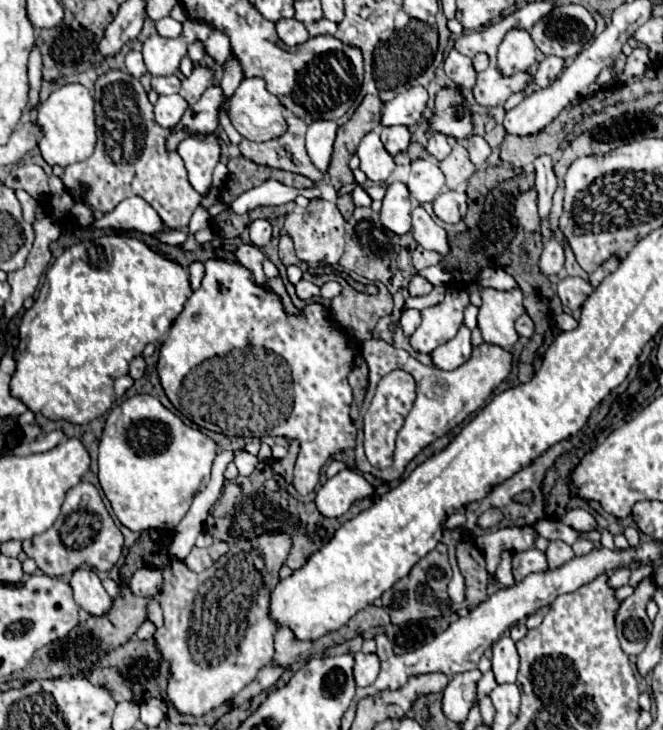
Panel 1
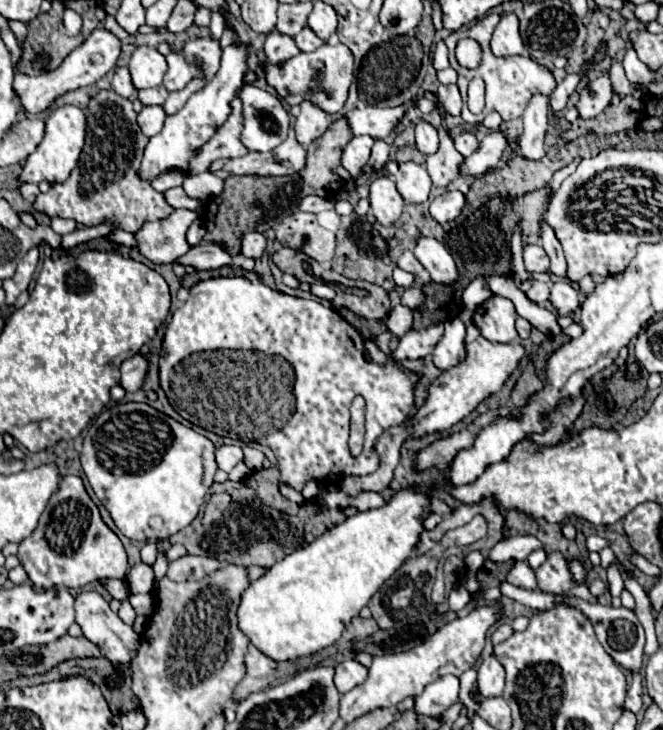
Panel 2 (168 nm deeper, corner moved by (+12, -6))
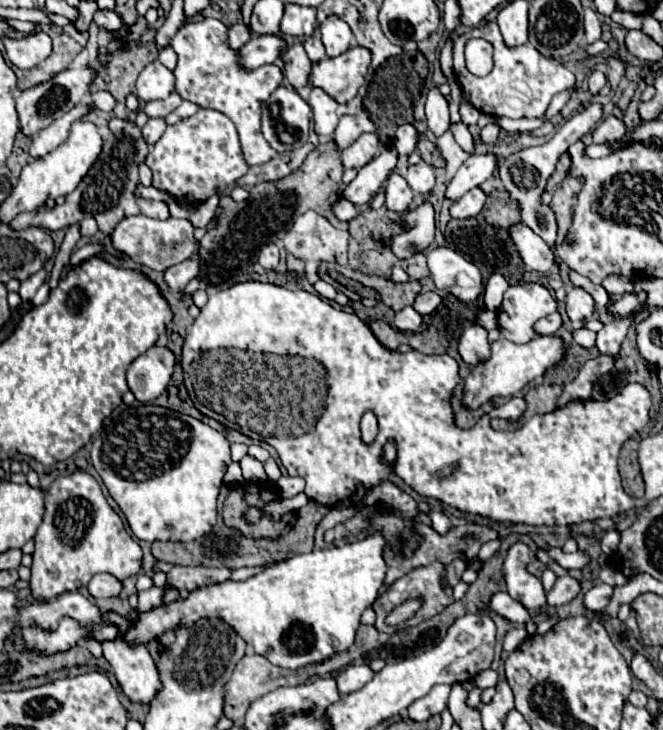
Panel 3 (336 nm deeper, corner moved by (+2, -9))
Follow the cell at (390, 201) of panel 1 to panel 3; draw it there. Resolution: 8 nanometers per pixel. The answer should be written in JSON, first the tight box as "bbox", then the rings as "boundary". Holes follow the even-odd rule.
{"bbox":[386,173,412,213],"boundary":[[[392,173],[386,181],[386,207],[396,213],[404,213],[412,203],[412,189],[404,177]]]}

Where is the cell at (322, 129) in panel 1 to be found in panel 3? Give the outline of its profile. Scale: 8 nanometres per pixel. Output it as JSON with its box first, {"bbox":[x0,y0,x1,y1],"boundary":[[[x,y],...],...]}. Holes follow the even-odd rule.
{"bbox":[308,87,338,135],"boundary":[[[312,87],[310,97],[308,97],[308,105],[314,111],[316,133],[318,135],[332,135],[338,125],[338,115],[336,115],[338,103],[324,89]]]}

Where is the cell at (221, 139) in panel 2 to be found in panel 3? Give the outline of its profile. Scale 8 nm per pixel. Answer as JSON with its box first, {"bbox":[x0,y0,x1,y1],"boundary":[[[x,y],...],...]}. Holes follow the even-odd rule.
{"bbox":[174,17,284,165],"boundary":[[[194,17],[188,19],[174,35],[174,37],[186,37],[182,39],[186,43],[184,49],[178,49],[178,65],[174,69],[176,93],[186,101],[196,103],[198,107],[216,109],[226,117],[230,117],[230,121],[238,129],[240,145],[248,165],[262,165],[278,155],[274,149],[270,149],[270,143],[262,137],[260,115],[262,115],[262,105],[268,101],[272,91],[284,79],[282,69],[274,63],[262,65],[252,71],[242,69],[240,53],[226,43],[228,41],[226,29],[222,31],[218,27],[224,27],[222,21],[218,19]]]}

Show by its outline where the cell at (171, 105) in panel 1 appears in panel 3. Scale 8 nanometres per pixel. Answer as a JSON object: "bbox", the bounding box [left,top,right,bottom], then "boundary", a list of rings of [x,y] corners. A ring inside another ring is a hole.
{"bbox":[142,119,166,145],"boundary":[[[148,119],[148,123],[142,127],[142,137],[148,145],[154,145],[166,131],[164,119]]]}

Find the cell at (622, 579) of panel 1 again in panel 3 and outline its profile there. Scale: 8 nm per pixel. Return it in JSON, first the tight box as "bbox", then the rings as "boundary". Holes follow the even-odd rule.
{"bbox":[584,583,614,611],"boundary":[[[598,583],[598,585],[594,585],[594,587],[584,595],[584,605],[586,605],[590,611],[602,611],[602,609],[608,605],[608,601],[610,601],[612,591],[614,591],[614,589],[612,589],[610,585]]]}

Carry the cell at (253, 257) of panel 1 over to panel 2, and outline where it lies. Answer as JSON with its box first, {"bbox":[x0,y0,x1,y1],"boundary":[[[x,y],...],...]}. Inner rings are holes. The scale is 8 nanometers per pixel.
{"bbox":[180,244,232,270],"boundary":[[[198,244],[192,246],[188,250],[188,254],[184,254],[180,258],[180,262],[184,266],[192,264],[196,270],[212,270],[212,268],[222,268],[222,266],[230,266],[232,264],[232,256],[228,254],[228,250],[224,250],[222,246],[216,244]]]}

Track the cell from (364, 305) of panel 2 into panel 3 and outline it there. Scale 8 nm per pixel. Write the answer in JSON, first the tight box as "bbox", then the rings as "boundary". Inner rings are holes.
{"bbox":[380,277,422,311],"boundary":[[[380,277],[380,297],[382,301],[392,307],[394,311],[400,311],[406,305],[412,305],[416,295],[420,293],[422,285],[420,281],[406,281],[406,283],[394,283],[390,279]]]}

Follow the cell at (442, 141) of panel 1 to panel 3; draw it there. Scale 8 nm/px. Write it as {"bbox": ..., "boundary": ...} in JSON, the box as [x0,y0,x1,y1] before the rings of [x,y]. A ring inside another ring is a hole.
{"bbox":[426,87,450,137],"boundary":[[[432,87],[426,97],[426,119],[428,129],[438,137],[450,127],[450,109],[446,97],[438,91],[438,87]]]}

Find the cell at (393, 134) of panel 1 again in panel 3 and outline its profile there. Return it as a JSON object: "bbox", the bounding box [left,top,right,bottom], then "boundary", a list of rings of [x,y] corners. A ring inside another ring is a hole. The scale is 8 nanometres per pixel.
{"bbox":[342,149,398,205],"boundary":[[[382,149],[370,163],[358,169],[356,179],[344,189],[342,197],[354,205],[366,205],[378,193],[382,183],[394,171],[398,161],[398,153],[394,149]]]}

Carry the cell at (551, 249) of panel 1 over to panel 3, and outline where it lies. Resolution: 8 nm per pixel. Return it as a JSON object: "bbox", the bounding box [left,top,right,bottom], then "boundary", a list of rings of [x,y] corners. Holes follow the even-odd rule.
{"bbox":[510,223,554,273],"boundary":[[[524,223],[512,225],[510,227],[510,237],[526,265],[526,269],[530,271],[540,271],[540,273],[548,273],[554,269],[554,251]]]}

